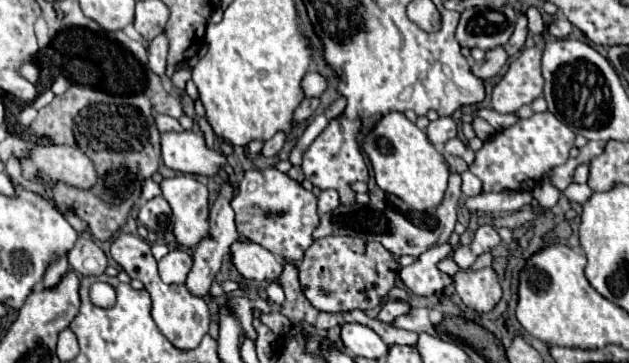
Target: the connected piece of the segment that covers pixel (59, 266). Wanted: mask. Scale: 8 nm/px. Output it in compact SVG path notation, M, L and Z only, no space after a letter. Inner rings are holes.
M66 255L56 257L56 259L48 265L48 269L46 269L44 277L42 277L42 285L44 285L44 289L52 289L52 287L56 287L68 271L70 271L70 265L68 265Z

